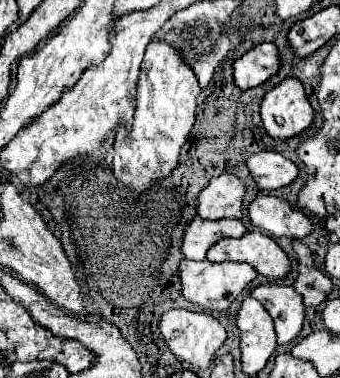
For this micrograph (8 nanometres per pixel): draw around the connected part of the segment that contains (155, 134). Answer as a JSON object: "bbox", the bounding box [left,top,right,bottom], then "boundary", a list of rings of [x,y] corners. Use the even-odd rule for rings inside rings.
{"bbox":[113,40,201,190],"boundary":[[[155,40],[147,46],[143,66],[141,66],[141,78],[137,84],[137,110],[135,110],[135,122],[131,130],[121,126],[121,130],[115,136],[113,144],[113,174],[123,180],[127,186],[133,186],[135,190],[145,190],[151,186],[153,180],[165,178],[171,174],[171,170],[177,166],[181,146],[187,140],[187,134],[195,122],[195,108],[197,108],[197,96],[201,92],[201,86],[187,62],[183,62],[183,54],[173,48],[169,42]]]}

